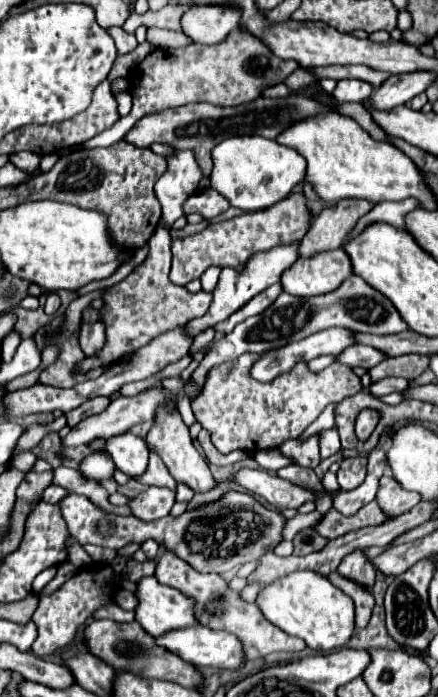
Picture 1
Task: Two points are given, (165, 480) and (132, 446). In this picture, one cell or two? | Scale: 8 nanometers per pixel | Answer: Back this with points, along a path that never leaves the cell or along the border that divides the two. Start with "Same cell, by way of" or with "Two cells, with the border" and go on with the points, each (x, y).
Two cells, with the border (135, 479), (136, 477), (143, 475), (144, 471), (147, 471), (149, 459), (148, 445)

